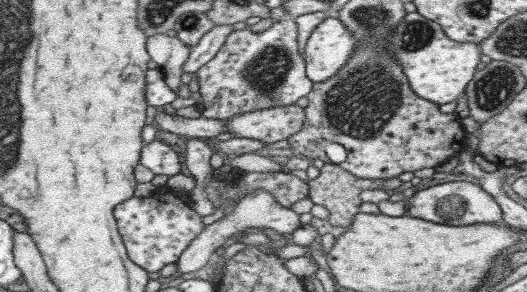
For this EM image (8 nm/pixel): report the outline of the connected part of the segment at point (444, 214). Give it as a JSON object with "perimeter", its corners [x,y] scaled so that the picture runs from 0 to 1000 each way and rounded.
{"perimeter":[[[854,620],[789,658],[770,699],[770,733],[787,750],[810,753],[824,767],[879,777],[901,767],[954,767],[953,716],[932,664],[905,630],[886,620]]]}

